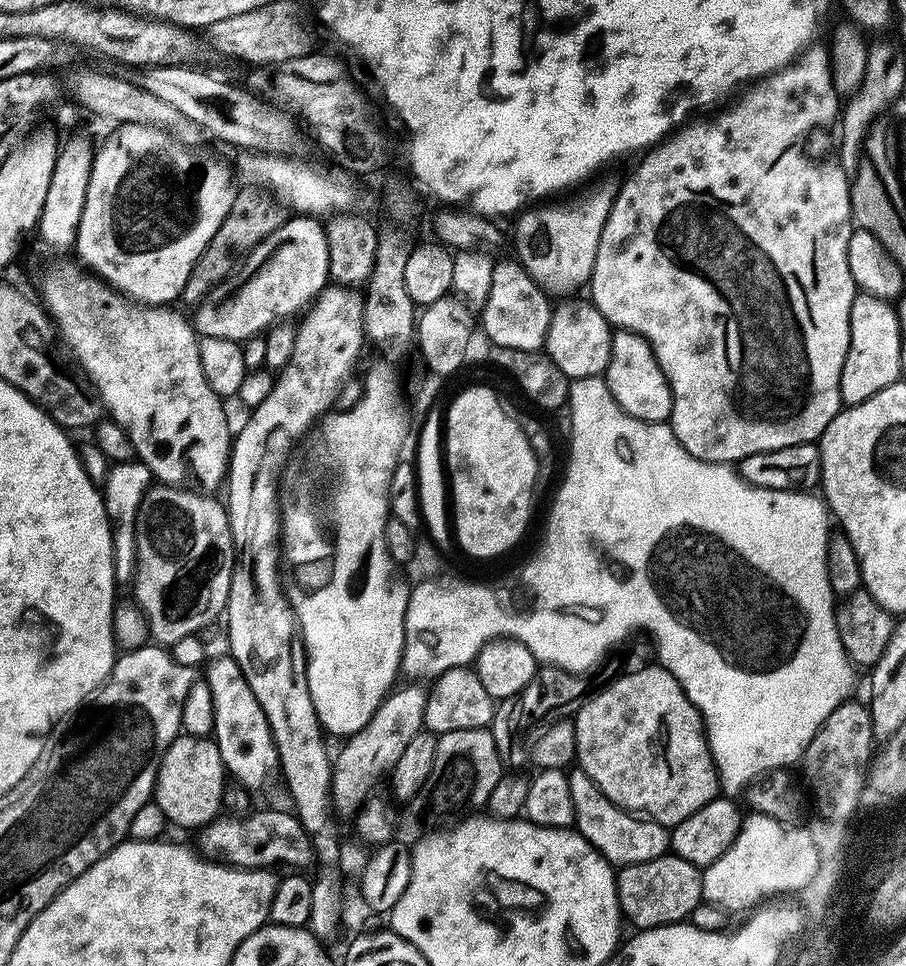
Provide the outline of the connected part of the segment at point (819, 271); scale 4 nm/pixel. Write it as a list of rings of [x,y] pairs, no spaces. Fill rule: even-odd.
[[[808,46],[801,51],[800,55],[790,64],[785,64],[782,68],[777,68],[775,72],[769,72],[766,76],[761,76],[755,82],[749,83],[748,88],[740,97],[736,104],[729,106],[725,112],[720,112],[717,116],[712,116],[709,120],[692,120],[689,124],[684,124],[675,129],[667,138],[660,141],[647,153],[648,156],[632,172],[632,177],[620,188],[620,193],[615,193],[612,201],[612,208],[606,218],[605,228],[601,232],[601,240],[597,246],[597,256],[594,258],[592,277],[590,279],[590,289],[592,288],[591,303],[608,320],[609,325],[620,330],[638,332],[649,344],[652,345],[652,353],[656,355],[656,360],[660,363],[664,376],[668,379],[668,385],[672,391],[672,414],[670,417],[670,427],[674,435],[678,438],[681,446],[690,455],[699,460],[709,460],[712,464],[735,465],[741,460],[745,460],[750,454],[762,454],[770,450],[782,450],[790,446],[799,444],[810,444],[819,441],[820,435],[830,426],[830,422],[840,412],[842,401],[840,399],[840,375],[844,359],[850,346],[850,306],[854,302],[857,294],[857,286],[852,280],[850,266],[848,265],[848,243],[850,234],[854,231],[854,221],[852,218],[852,193],[850,191],[850,176],[844,173],[845,165],[839,159],[819,160],[816,156],[808,153],[808,147],[812,144],[812,135],[819,128],[828,128],[837,123],[842,111],[842,100],[838,95],[834,82],[832,81],[832,65],[830,63],[830,52],[827,47],[816,48]]]

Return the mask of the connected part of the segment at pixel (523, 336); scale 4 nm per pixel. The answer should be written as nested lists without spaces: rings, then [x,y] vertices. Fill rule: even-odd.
[[[513,261],[493,265],[490,292],[482,305],[482,326],[495,347],[539,351],[546,342],[552,304],[526,269]]]

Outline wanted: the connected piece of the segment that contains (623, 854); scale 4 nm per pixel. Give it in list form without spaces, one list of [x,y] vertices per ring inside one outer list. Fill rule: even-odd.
[[[579,766],[568,772],[570,782],[570,799],[574,802],[574,828],[579,832],[602,858],[613,866],[650,862],[665,855],[670,848],[670,832],[656,820],[641,818],[625,809],[619,808]]]

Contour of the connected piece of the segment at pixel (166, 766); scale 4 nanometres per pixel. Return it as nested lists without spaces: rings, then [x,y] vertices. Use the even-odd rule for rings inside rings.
[[[181,734],[164,751],[164,757],[160,759],[160,769],[156,775],[154,789],[154,803],[162,806],[162,814],[166,814],[169,825],[176,827],[177,824],[180,828],[199,829],[221,813],[220,803],[224,800],[224,776],[226,777],[226,769],[215,739],[208,736]]]

